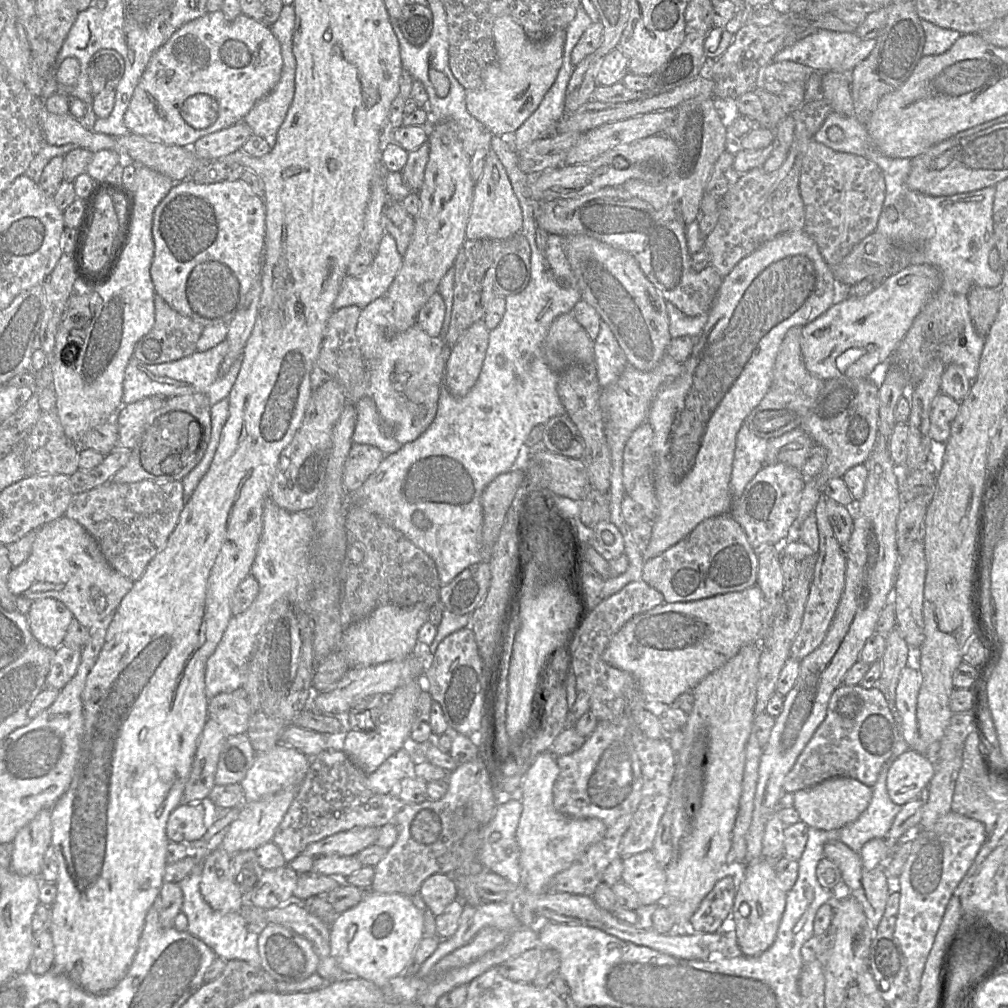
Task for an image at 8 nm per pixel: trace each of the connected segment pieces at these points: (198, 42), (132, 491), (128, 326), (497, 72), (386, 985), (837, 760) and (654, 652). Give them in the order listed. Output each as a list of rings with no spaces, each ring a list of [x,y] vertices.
[[[222,11],[206,12],[203,16],[191,20],[180,27],[173,33],[169,40],[153,54],[134,90],[124,115],[124,123],[130,133],[152,138],[168,145],[191,147],[199,138],[242,121],[252,107],[276,86],[281,76],[282,66],[283,59],[281,56],[280,43],[270,30],[270,27],[264,26],[242,13],[233,21],[228,21],[225,19]]]
[[[112,480],[88,491],[74,494],[66,516],[80,523],[97,541],[108,563],[131,581],[138,580],[155,555],[166,545],[174,531],[185,504],[182,481],[157,483],[142,480],[135,483],[115,483]]]
[[[134,163],[134,165],[136,190],[133,193],[133,209],[128,239],[108,275],[102,279],[81,281],[83,286],[88,289],[85,294],[76,294],[73,289],[67,302],[66,311],[70,312],[70,316],[79,316],[81,326],[77,328],[75,339],[68,341],[68,352],[62,357],[58,353],[58,326],[54,349],[47,356],[47,364],[52,371],[52,387],[56,395],[56,413],[66,436],[79,448],[82,437],[89,429],[107,419],[114,418],[123,405],[125,369],[133,357],[136,343],[152,329],[155,321],[154,296],[156,292],[150,275],[154,257],[153,216],[156,207],[175,182],[168,176],[142,164]]]
[[[511,16],[496,18],[493,26],[496,57],[482,73],[480,87],[466,90],[466,107],[493,135],[512,135],[536,110],[554,83],[563,63],[566,29],[543,41],[532,41]]]
[[[368,890],[359,904],[339,914],[333,922],[331,955],[344,971],[376,984],[383,991],[386,1001],[400,1003],[395,999],[390,979],[404,973],[423,938],[423,914],[411,897]]]
[[[841,684],[830,697],[824,721],[786,775],[783,789],[794,793],[831,777],[851,777],[872,787],[882,765],[893,754],[899,736],[899,725],[878,688]]]
[[[754,585],[742,591],[729,592],[715,595],[713,597],[678,603],[663,603],[644,613],[635,615],[627,621],[623,627],[611,638],[603,653],[603,660],[608,664],[624,670],[634,676],[637,680],[639,688],[644,696],[644,700],[648,705],[670,706],[682,693],[692,691],[705,677],[726,664],[733,658],[739,650],[750,643],[761,642],[761,611],[763,606],[763,594],[761,589]]]

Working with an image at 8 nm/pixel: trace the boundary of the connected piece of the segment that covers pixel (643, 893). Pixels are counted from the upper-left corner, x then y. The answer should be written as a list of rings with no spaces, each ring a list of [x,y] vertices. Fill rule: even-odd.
[[[652,850],[622,859],[622,882],[637,893],[641,906],[663,903],[666,899],[666,870]]]

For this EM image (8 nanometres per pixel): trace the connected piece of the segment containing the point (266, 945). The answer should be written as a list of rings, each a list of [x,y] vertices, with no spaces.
[[[268,924],[258,937],[258,950],[261,967],[277,982],[300,982],[316,973],[319,958],[312,944],[285,926]]]

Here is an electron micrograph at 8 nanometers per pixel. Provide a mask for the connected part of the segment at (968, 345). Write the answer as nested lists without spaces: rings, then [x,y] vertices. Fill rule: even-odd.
[[[830,111],[813,138],[835,151],[862,156],[879,166],[886,183],[886,197],[876,231],[892,243],[909,249],[910,265],[929,264],[941,274],[939,289],[914,319],[911,328],[894,351],[890,365],[896,361],[905,366],[911,389],[934,359],[941,360],[945,366],[962,366],[972,382],[978,373],[985,338],[973,326],[968,292],[974,286],[999,287],[1003,279],[1003,271],[994,271],[989,265],[990,251],[995,248],[993,202],[996,188],[992,186],[951,196],[930,196],[911,190],[906,183],[911,159],[884,155],[855,114],[844,116]],[[832,126],[838,126],[842,130],[844,138],[840,142],[830,140],[828,129]]]

